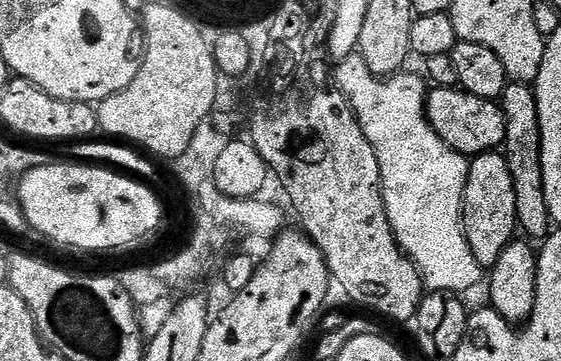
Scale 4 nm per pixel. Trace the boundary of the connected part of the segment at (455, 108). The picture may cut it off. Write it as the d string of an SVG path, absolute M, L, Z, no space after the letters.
M460 86L434 87L425 98L425 113L439 138L459 154L472 158L484 152L496 152L505 143L507 122L500 103L487 98L475 98Z

